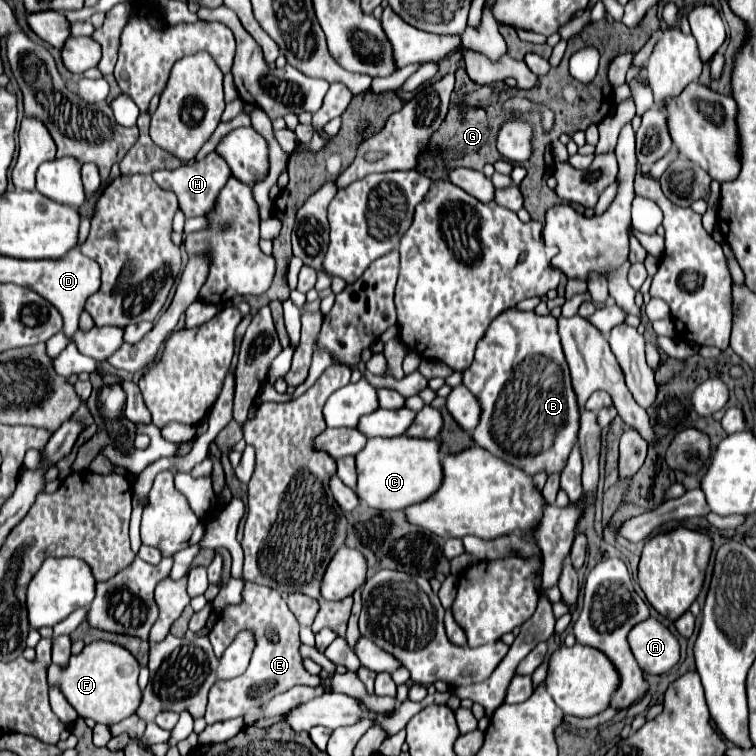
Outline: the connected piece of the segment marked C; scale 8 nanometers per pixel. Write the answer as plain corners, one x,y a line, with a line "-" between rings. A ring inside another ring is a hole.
396,436
390,440
368,440
356,454
356,496
362,504
376,510
404,510
432,496
442,482
440,444
436,438
422,440
410,436

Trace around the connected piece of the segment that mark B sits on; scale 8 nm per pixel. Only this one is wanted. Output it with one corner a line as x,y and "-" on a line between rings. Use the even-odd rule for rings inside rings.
510,308
492,320
476,346
474,362
462,370
462,384
480,402
480,424
472,430
474,444
530,476
538,472
546,472
548,476
562,472
568,454
578,440
580,410
570,384
568,364
564,364
557,325
557,319
551,315
538,316
534,312
520,312

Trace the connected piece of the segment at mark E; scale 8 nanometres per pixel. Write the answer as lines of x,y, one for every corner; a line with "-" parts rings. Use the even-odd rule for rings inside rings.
250,582
244,584
244,602
238,606
228,606
222,612
216,626
212,628
212,632
208,634
208,638
212,640
216,658
220,658
224,650
234,642
236,634
242,630
254,632
254,638
256,638
254,658
250,658
246,674
234,680
226,680
226,682
219,680
212,686
204,715
208,724
244,716
250,708
266,704
276,694
286,692
296,684
306,684
306,686
320,684
320,676
308,674
302,666
302,658
298,652
300,624
294,620
294,614
290,612
290,608
286,606
286,602
282,600
278,592
274,592
272,588
260,586
260,584
250,584

